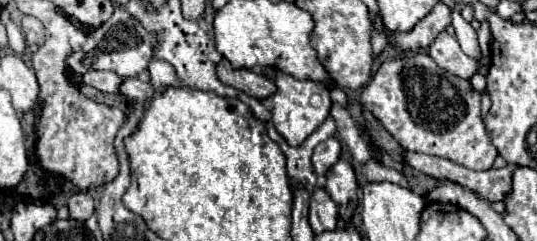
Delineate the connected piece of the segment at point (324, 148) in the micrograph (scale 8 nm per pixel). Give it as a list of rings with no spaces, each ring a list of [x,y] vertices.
[[[329,137],[325,141],[321,141],[315,151],[313,151],[313,167],[317,171],[319,177],[325,177],[325,173],[337,163],[341,153],[341,145],[335,137]]]

